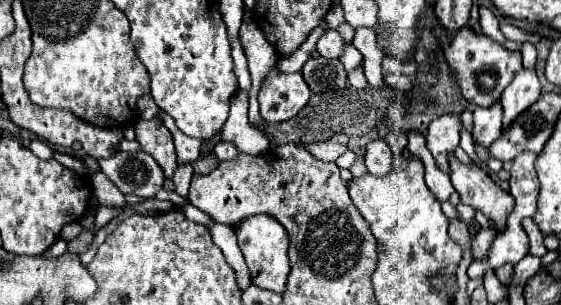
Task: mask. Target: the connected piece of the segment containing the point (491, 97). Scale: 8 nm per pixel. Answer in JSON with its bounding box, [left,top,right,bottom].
[442,27,522,107]

